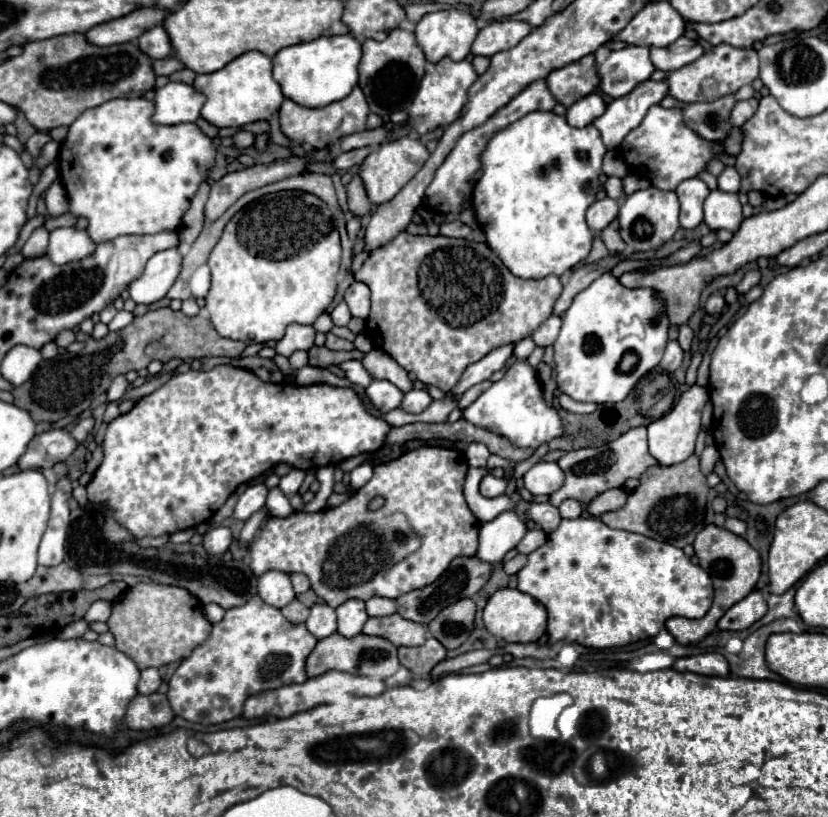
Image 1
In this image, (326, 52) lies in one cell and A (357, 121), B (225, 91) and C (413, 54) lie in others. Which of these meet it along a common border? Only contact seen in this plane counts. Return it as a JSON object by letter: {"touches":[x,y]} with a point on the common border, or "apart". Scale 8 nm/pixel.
{"A":{"touches":[320,106]},"B":{"touches":[276,80]},"C":{"touches":[358,65]}}

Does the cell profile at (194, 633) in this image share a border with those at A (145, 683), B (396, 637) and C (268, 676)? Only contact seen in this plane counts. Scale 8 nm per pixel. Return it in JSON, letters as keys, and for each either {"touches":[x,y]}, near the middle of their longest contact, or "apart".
{"A":{"touches":[150,666]},"B":"apart","C":{"touches":[198,645]}}

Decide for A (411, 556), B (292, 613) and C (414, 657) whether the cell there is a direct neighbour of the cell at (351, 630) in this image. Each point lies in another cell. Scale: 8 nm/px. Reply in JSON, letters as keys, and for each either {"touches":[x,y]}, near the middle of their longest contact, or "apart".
{"A":{"touches":[351,598]},"B":"apart","C":"apart"}

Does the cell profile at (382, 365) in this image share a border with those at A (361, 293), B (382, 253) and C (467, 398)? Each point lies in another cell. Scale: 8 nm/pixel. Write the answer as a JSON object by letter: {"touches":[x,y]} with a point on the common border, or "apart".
{"A":"apart","B":{"touches":[392,358]},"C":"apart"}

